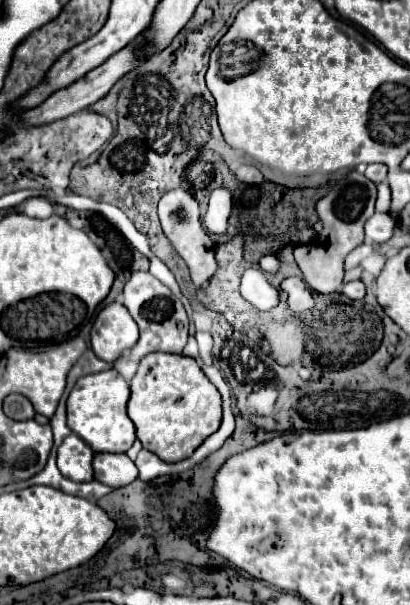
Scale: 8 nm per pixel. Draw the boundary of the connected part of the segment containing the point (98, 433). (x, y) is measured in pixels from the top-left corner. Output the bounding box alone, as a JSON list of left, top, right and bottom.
[67,369,135,453]

